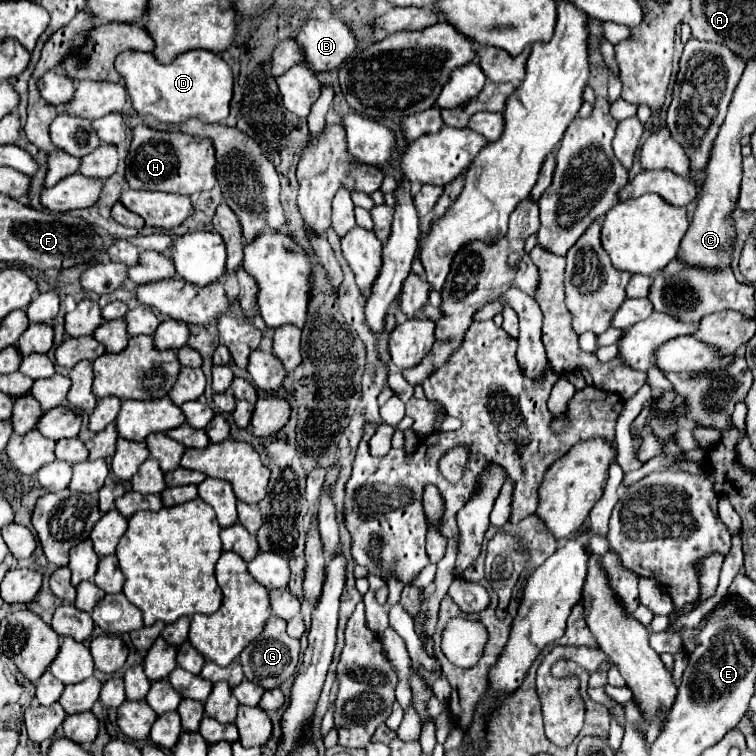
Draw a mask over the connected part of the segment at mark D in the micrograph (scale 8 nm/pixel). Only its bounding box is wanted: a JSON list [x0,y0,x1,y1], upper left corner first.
[116,50,234,124]

